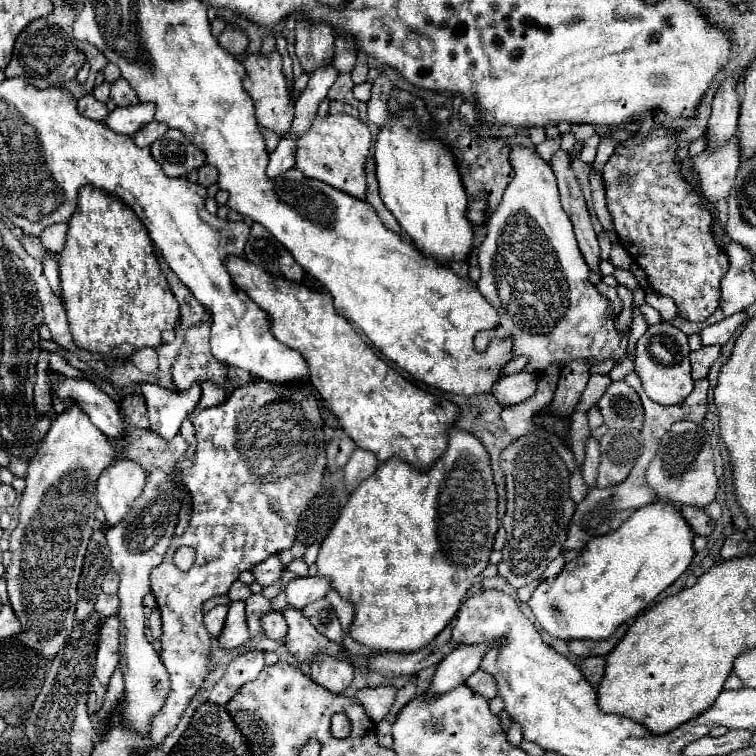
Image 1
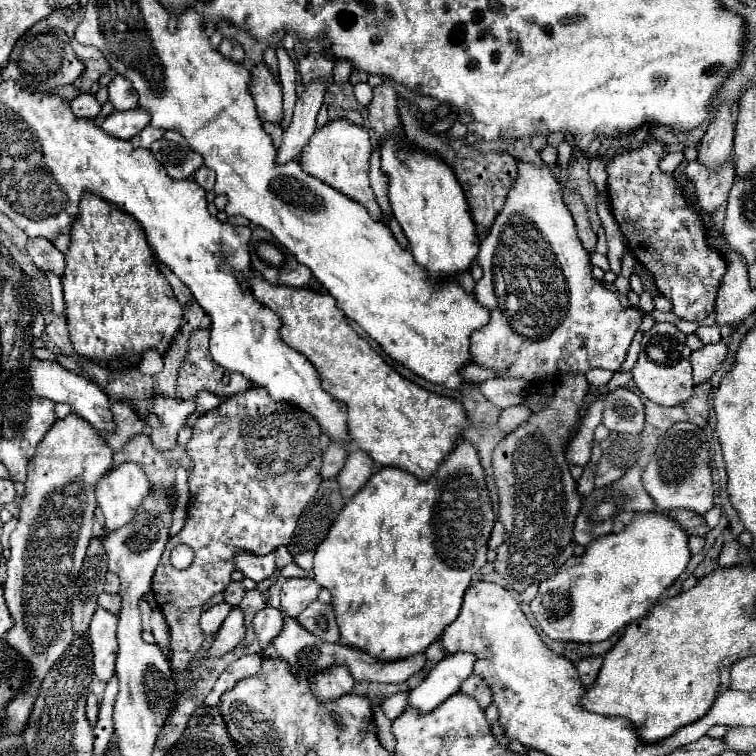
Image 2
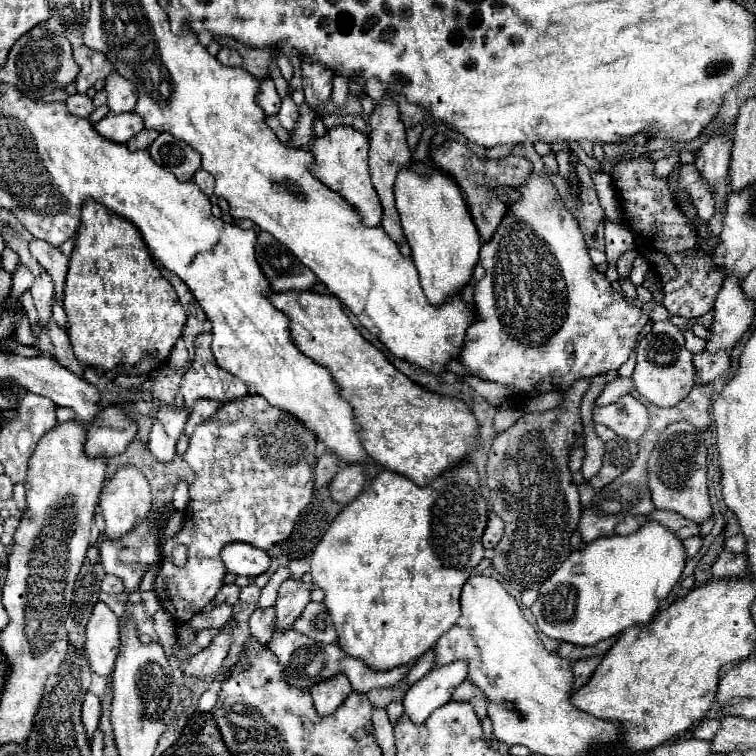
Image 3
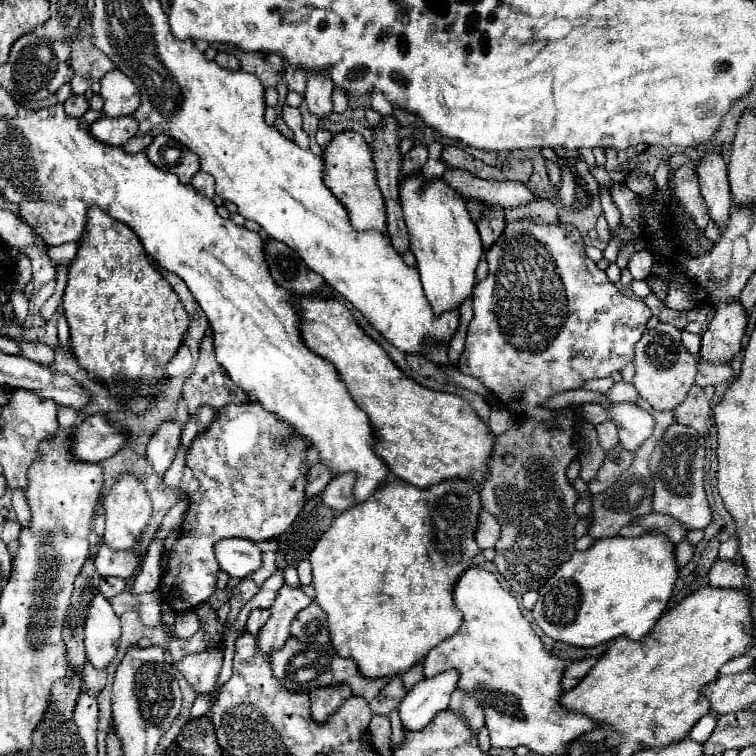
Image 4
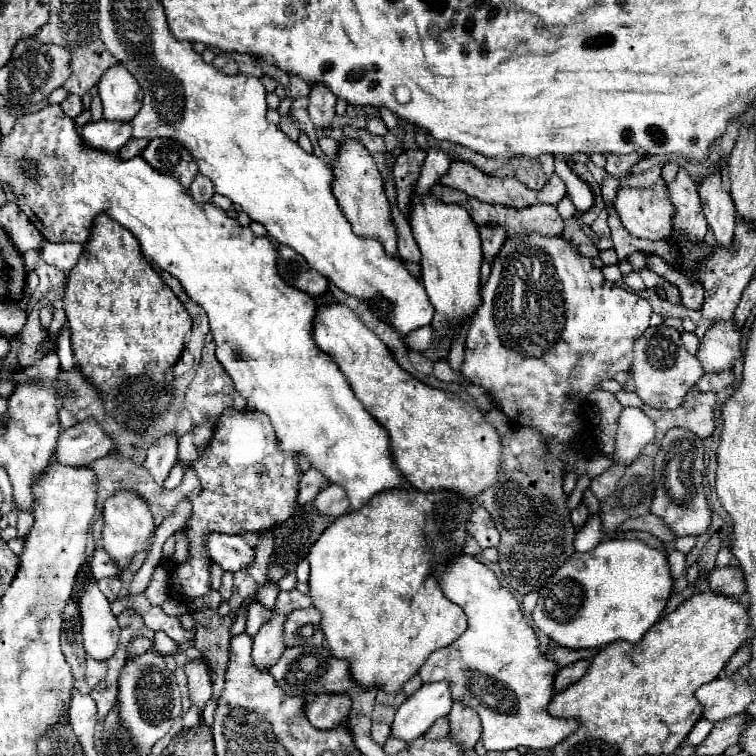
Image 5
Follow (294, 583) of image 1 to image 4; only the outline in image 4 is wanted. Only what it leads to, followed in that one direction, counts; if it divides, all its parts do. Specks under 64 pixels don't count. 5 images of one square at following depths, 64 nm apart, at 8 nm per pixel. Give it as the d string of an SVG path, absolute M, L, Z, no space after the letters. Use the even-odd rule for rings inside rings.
M284 584L278 590L276 600L270 608L272 616L256 636L262 654L272 654L274 650L278 650L278 646L282 646L282 642L286 642L286 638L290 636L290 624L294 616L300 610L304 610L310 602L312 600L302 592L302 588L292 588Z

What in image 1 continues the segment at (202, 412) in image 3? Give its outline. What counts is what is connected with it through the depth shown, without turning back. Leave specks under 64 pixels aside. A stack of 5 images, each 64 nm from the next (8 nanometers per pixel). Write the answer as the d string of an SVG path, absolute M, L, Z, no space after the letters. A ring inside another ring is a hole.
M202 382L202 398L196 406L196 412L202 412L206 408L218 406L226 400L226 390L222 390L220 386L216 386L214 382Z

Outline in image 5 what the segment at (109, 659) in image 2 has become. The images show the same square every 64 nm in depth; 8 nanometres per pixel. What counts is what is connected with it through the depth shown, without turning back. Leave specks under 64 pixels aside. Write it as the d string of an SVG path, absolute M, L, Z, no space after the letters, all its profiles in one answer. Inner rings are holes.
M94 580L86 582L80 596L80 616L84 650L98 662L108 660L118 648L120 626L110 610L108 598L98 590Z

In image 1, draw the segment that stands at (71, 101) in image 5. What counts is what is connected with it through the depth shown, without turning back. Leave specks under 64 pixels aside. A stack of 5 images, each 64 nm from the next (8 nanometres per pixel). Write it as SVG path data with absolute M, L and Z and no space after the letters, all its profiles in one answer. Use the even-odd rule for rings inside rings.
M86 94L84 98L80 98L78 100L78 112L82 114L82 116L86 116L86 118L92 118L92 120L106 120L108 118L108 108L106 108L106 104L104 102L100 102L100 100L96 100L92 94Z

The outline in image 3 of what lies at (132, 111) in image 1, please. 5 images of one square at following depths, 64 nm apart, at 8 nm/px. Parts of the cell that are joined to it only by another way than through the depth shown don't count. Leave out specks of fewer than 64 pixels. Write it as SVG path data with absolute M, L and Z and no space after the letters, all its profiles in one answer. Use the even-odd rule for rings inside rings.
M126 112L126 114L108 114L106 118L102 118L96 124L96 130L114 142L128 142L128 138L132 138L134 134L138 134L144 128L142 118L136 112Z

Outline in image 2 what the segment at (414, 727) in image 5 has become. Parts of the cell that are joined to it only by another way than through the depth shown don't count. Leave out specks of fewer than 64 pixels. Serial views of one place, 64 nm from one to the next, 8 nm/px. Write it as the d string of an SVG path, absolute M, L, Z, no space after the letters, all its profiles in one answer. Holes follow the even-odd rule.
M456 652L444 656L426 676L426 680L410 690L408 704L418 708L420 712L434 710L440 702L456 694L462 682L472 674L476 656L470 652Z

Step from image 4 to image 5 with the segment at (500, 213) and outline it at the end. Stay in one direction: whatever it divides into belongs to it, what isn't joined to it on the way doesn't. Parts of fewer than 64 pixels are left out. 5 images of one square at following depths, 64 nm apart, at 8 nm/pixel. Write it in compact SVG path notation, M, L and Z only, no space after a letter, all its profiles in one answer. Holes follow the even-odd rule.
M484 224L480 228L480 238L482 238L482 250L484 250L484 258L488 262L494 260L494 254L498 254L502 242L506 240L506 232L502 226L494 226L494 224Z

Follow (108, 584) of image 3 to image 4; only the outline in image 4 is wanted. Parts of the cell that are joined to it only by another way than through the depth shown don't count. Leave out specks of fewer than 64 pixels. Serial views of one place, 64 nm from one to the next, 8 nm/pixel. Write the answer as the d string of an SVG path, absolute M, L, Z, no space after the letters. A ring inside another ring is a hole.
M104 576L100 580L100 594L106 598L114 598L116 594L124 592L126 582L122 578L114 578L114 576Z

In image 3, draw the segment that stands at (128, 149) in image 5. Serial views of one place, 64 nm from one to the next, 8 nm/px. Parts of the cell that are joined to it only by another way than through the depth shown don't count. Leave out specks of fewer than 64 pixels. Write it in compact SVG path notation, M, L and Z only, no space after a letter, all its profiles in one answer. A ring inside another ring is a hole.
M142 130L142 132L138 132L134 138L130 138L130 142L126 142L126 146L128 146L130 150L144 150L144 148L148 148L158 136L160 136L160 132L156 132L156 130Z

